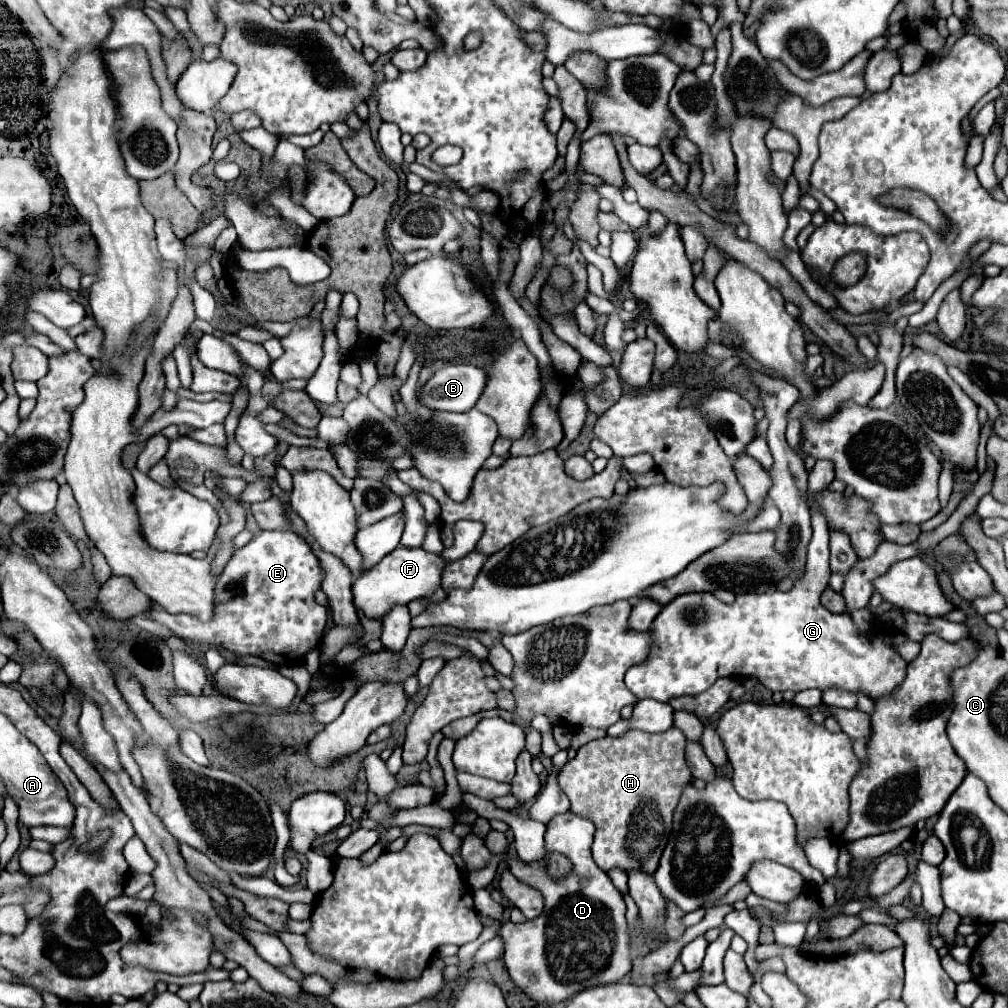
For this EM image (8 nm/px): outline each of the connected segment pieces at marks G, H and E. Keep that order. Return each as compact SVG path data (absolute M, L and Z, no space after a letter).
M813 503L811 507L811 527L813 527L813 537L809 541L809 547L807 547L807 573L805 573L805 579L803 581L797 581L795 587L791 591L767 591L767 593L745 593L745 595L737 595L735 603L727 605L723 601L719 601L713 593L687 593L687 595L679 595L677 599L673 599L671 603L667 603L663 607L663 611L657 615L657 619L653 621L653 637L655 637L655 647L651 649L651 655L645 663L639 663L639 665L633 665L627 675L625 675L625 685L629 687L629 691L637 697L637 699L655 699L655 701L669 701L673 697L681 697L681 695L697 695L697 693L703 693L707 691L719 677L735 677L735 675L743 675L743 677L751 677L755 675L769 691L777 693L777 691L805 691L805 689L827 689L827 687L841 687L841 689L847 689L847 691L859 691L863 689L869 697L877 697L877 695L887 695L889 691L893 691L901 679L905 677L905 667L907 667L907 661L899 657L899 653L889 647L885 643L885 635L887 635L887 629L885 627L871 627L871 631L867 631L867 635L859 635L857 629L855 629L855 623L853 619L847 615L847 612L841 613L841 615L835 615L831 611L827 611L821 603L819 603L819 595L823 593L823 589L827 587L829 583L829 527L827 527L827 521L825 521L825 515L821 513L819 505Z
M671 727L663 733L631 729L621 737L607 735L603 739L595 739L583 745L577 751L575 759L569 761L559 773L557 781L571 801L571 811L595 823L593 859L603 871L611 871L615 867L619 867L625 873L633 869L643 869L649 875L653 875L657 871L661 853L671 833L675 805L679 803L683 785L691 781L691 771L685 765L685 741L685 735L677 727Z
M291 529L287 531L259 531L245 547L237 549L229 563L225 565L223 573L217 579L217 599L213 607L213 617L211 621L203 623L195 619L193 615L179 613L171 615L167 611L159 609L149 609L147 619L157 621L165 627L169 627L177 637L181 639L191 639L203 645L217 645L225 651L237 653L237 655L257 655L263 657L275 665L303 665L305 655L309 649L317 647L321 643L325 625L327 625L327 607L319 605L315 601L315 593L321 589L321 579L323 579L323 567L309 547L309 543L293 533Z

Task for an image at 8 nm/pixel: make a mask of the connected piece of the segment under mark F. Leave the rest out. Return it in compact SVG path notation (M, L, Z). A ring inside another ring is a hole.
M397 547L385 559L381 559L375 567L363 573L353 583L355 607L365 613L365 617L385 615L395 605L407 605L413 599L431 597L435 589L441 587L441 573L447 567L447 561L441 555L427 553L423 549L405 549Z

